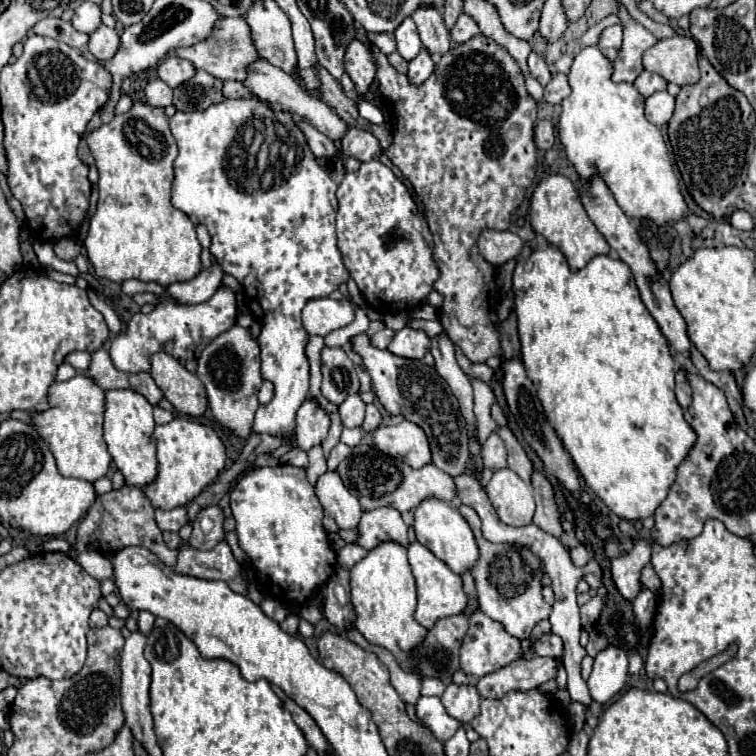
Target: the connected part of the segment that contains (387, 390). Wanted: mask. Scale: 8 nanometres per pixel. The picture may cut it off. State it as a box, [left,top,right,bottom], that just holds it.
[352,335,468,477]

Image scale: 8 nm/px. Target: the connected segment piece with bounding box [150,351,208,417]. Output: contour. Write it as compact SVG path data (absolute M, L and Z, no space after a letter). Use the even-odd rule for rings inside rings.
M164 351L152 355L150 365L152 379L162 389L164 397L176 407L178 413L198 417L206 411L206 391L194 373L186 371L184 365L180 365L174 357L166 355Z

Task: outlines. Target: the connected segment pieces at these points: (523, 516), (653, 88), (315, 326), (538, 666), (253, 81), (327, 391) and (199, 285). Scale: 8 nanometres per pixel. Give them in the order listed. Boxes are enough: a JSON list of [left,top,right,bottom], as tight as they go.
[[486,469,534,527],[634,71,668,97],[302,297,354,337],[478,657,560,699],[242,59,348,141],[322,347,360,405],[158,263,222,305]]

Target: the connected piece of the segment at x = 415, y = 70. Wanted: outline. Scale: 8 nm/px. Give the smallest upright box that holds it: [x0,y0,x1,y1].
[408,49,434,85]

